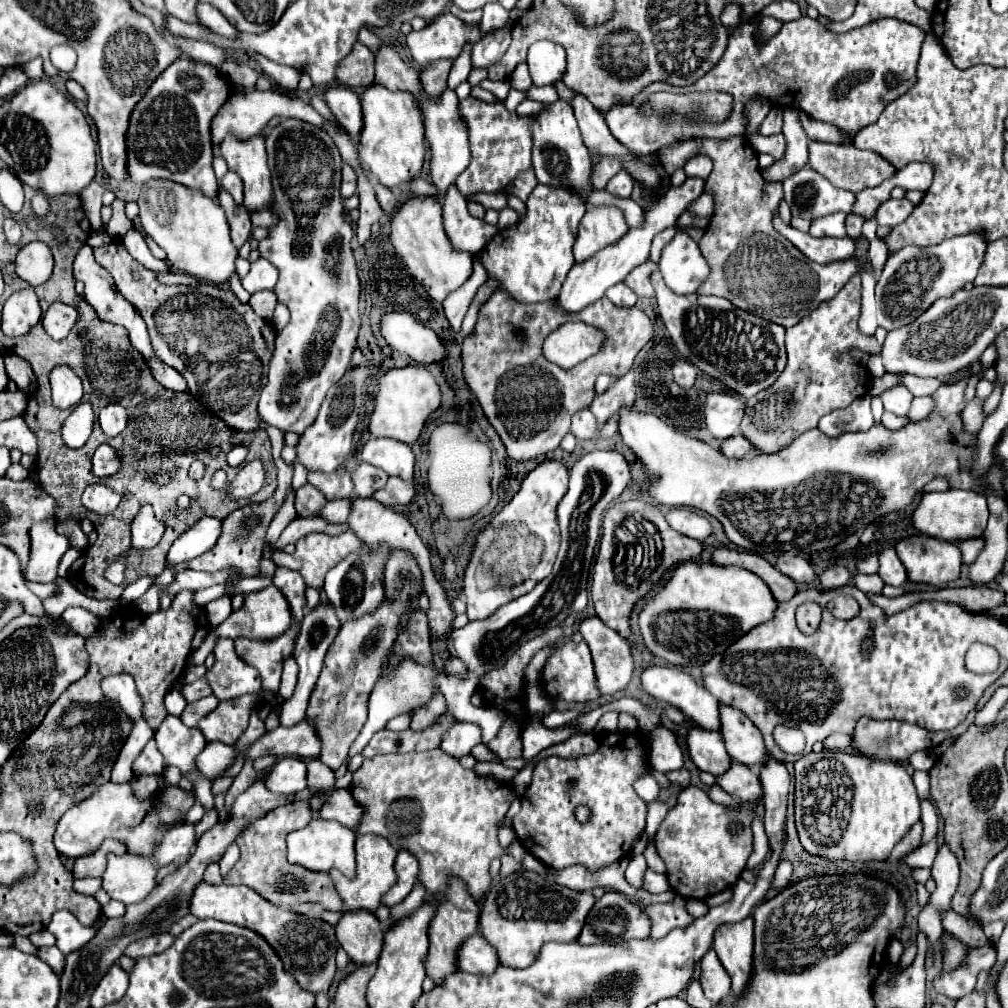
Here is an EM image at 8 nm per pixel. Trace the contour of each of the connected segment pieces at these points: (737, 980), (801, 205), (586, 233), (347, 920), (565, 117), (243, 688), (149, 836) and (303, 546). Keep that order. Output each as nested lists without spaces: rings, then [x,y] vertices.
[[[747,917],[739,923],[725,923],[715,929],[713,949],[733,981],[733,993],[739,995],[751,975],[753,959],[753,919]]]
[[[809,165],[783,181],[783,193],[785,201],[791,207],[791,213],[809,221],[833,211],[851,213],[855,199],[851,191],[833,187],[833,183],[829,183]]]
[[[599,205],[599,207],[587,207],[587,213],[583,215],[579,223],[577,241],[573,247],[575,259],[587,259],[587,255],[597,253],[601,247],[607,247],[609,243],[615,243],[625,235],[627,231],[625,215],[615,205]]]
[[[347,911],[335,927],[341,947],[355,965],[377,963],[383,949],[383,929],[369,911]]]
[[[559,99],[551,105],[545,105],[541,111],[531,113],[529,117],[531,117],[529,129],[533,131],[533,169],[539,183],[577,187],[577,191],[581,191],[581,195],[587,197],[587,193],[591,193],[591,187],[589,187],[591,155],[583,145],[581,131],[577,127],[577,121],[569,103]]]
[[[219,639],[215,645],[215,663],[211,669],[207,669],[205,679],[217,699],[233,699],[241,697],[245,693],[261,693],[265,701],[277,705],[281,695],[275,693],[265,693],[261,689],[261,677],[259,673],[243,663],[235,651],[233,651],[233,641],[229,639]]]
[[[103,783],[97,787],[87,799],[71,807],[57,825],[55,847],[65,857],[85,857],[95,853],[105,839],[117,839],[127,845],[127,853],[153,857],[155,847],[163,839],[163,835],[171,829],[163,825],[159,819],[159,807],[163,803],[163,795],[155,793],[145,799],[139,799],[129,783]]]
[[[347,529],[341,535],[325,535],[325,533],[309,533],[297,541],[297,551],[293,555],[285,555],[283,551],[273,553],[273,561],[277,567],[289,567],[301,573],[309,587],[321,589],[321,583],[329,569],[333,569],[345,555],[351,551],[359,551],[361,541]]]

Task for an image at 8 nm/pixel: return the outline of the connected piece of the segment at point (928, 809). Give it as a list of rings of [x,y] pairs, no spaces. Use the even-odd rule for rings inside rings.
[[[921,799],[921,821],[923,821],[923,829],[925,829],[923,843],[927,843],[935,837],[935,833],[939,829],[939,817],[937,817],[937,811],[931,801]]]

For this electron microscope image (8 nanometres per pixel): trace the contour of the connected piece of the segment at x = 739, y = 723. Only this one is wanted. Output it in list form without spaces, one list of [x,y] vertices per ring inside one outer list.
[[[721,705],[721,735],[729,755],[737,763],[755,767],[757,771],[767,763],[769,751],[765,747],[763,735],[745,713]]]

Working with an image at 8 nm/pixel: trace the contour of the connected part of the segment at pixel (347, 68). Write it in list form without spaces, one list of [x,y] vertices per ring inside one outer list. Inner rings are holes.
[[[355,43],[353,55],[341,61],[337,81],[349,87],[369,87],[375,81],[375,55],[361,43]]]

